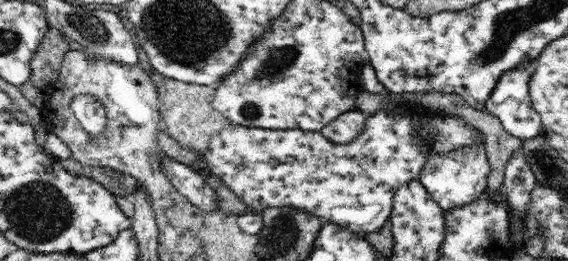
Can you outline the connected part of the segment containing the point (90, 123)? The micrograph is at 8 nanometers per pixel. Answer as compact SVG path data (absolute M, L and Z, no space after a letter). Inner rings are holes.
M75 96L71 108L82 129L92 139L98 137L106 129L107 111L103 103L95 96Z

